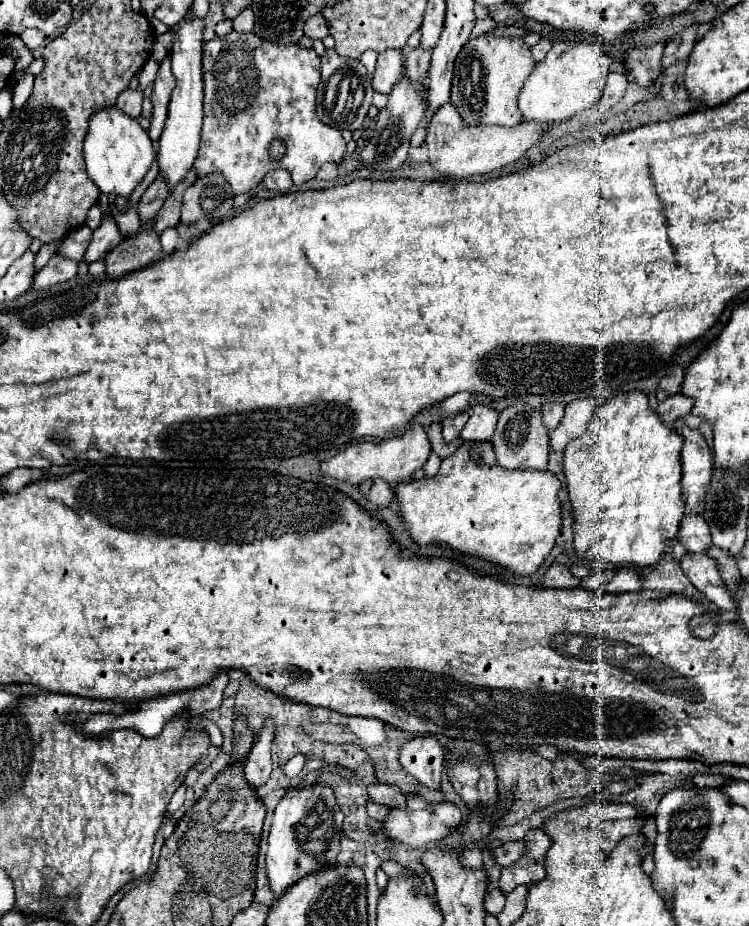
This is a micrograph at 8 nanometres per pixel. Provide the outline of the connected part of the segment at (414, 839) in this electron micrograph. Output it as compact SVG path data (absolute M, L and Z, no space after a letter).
M416 795L416 797L408 799L406 809L390 811L388 817L382 821L382 827L384 827L384 835L388 839L394 839L396 843L404 843L404 845L418 849L418 847L424 847L424 845L430 845L434 841L448 837L460 825L460 821L462 821L462 813L454 803L450 803L450 801L428 803L426 799Z

